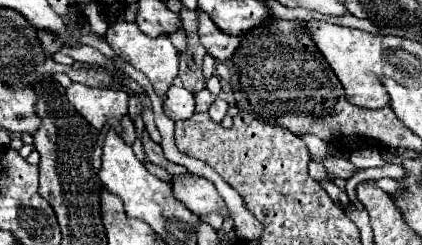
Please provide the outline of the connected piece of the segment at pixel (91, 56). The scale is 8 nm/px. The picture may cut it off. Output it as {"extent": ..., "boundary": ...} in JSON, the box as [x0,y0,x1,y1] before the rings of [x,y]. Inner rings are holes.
{"extent":[60,45,114,68],"boundary":[[[82,45],[74,48],[64,46],[60,49],[60,51],[63,54],[72,57],[74,61],[114,68],[114,64],[112,64],[112,62],[110,62],[106,56],[91,46]]]}

